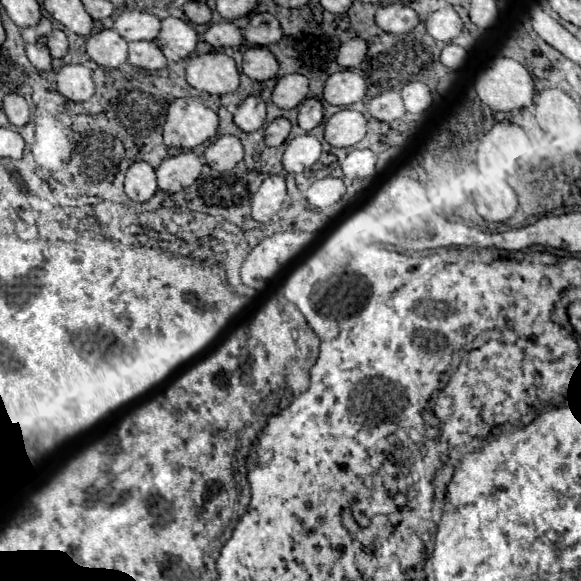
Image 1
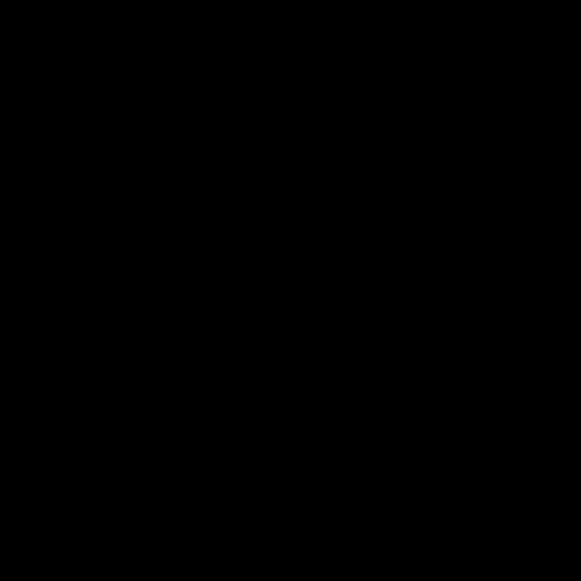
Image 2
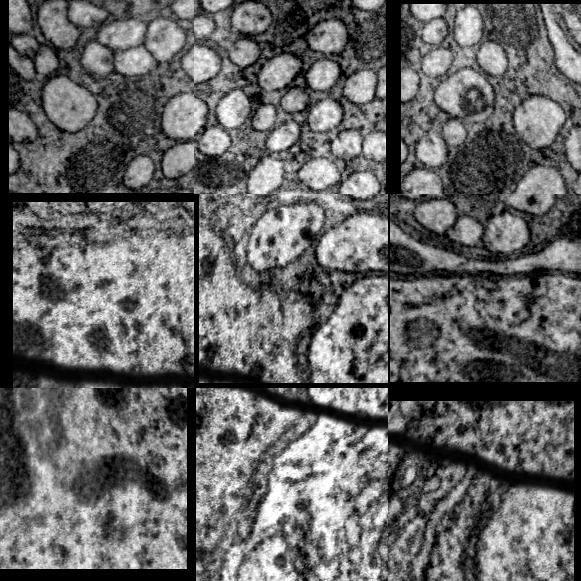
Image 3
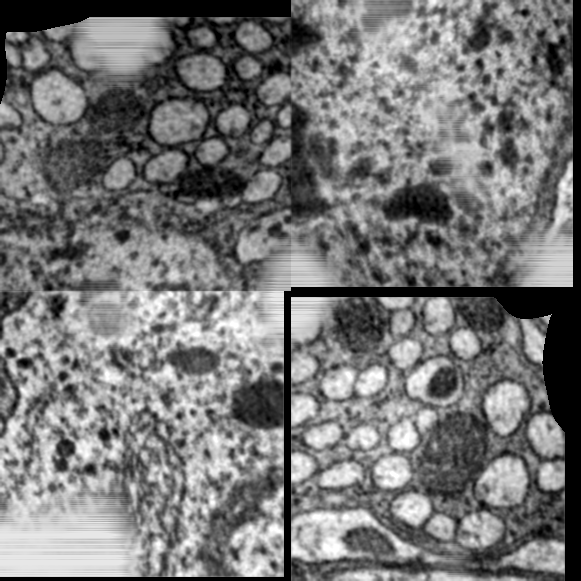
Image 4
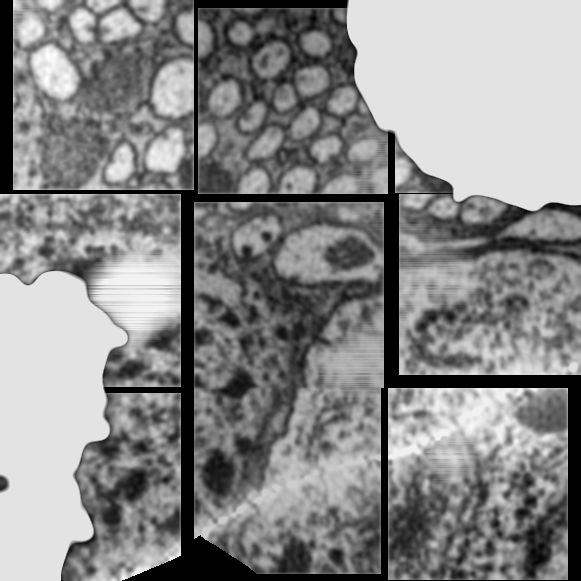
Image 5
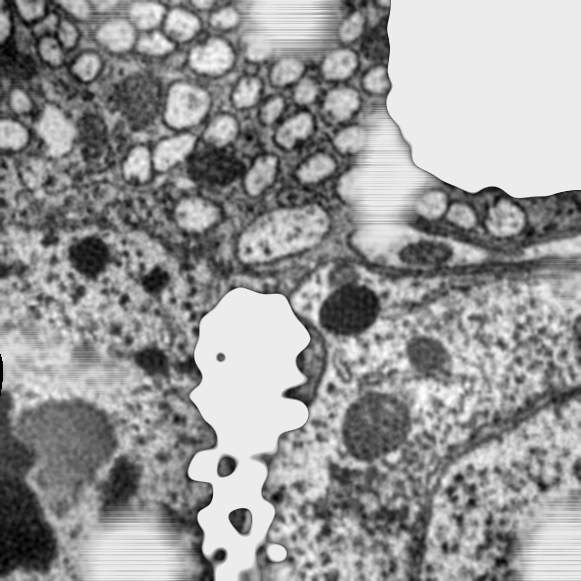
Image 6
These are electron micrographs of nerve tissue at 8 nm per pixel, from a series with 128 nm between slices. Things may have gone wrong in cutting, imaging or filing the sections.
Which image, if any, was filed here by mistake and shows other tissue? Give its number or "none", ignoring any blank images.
none

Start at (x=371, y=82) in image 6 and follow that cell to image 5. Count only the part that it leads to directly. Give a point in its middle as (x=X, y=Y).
(x=343, y=102)

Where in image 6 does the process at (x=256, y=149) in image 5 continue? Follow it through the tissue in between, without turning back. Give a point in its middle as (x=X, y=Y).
(x=295, y=131)

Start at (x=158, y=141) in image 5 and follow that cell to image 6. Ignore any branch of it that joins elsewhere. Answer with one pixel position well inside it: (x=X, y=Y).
(x=169, y=153)

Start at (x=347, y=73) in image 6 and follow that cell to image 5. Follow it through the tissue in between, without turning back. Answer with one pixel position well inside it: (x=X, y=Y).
(x=314, y=79)

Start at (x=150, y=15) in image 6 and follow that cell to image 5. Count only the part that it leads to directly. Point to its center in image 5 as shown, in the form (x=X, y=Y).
(x=101, y=0)

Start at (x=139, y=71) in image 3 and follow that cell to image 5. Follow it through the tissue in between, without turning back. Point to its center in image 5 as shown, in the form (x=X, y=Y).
(x=117, y=26)

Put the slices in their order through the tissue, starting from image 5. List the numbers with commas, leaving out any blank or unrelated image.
5, 4, 3, 1, 6

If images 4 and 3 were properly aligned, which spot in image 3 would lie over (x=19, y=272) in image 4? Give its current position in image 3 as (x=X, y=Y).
(x=43, y=284)

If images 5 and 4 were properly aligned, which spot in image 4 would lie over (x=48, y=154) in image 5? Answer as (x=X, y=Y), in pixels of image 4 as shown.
(x=41, y=165)

